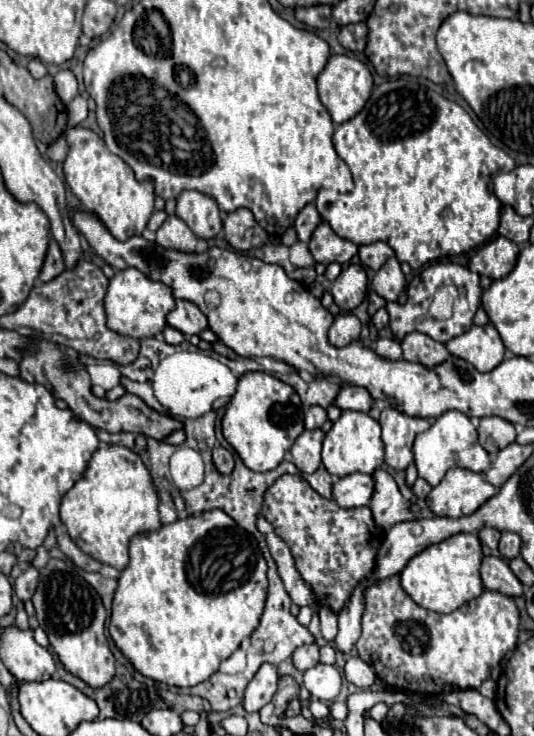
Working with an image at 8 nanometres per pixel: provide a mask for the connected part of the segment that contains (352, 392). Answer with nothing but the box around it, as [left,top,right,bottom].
[333,388,373,412]

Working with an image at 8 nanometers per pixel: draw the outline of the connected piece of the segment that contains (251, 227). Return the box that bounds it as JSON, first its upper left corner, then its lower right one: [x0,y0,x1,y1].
[223,208,267,252]

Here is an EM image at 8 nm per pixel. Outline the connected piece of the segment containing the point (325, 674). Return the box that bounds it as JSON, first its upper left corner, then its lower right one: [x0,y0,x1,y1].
[303,664,341,702]

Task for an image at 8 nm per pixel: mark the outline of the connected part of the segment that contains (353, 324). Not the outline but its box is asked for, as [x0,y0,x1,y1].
[329,314,361,346]

